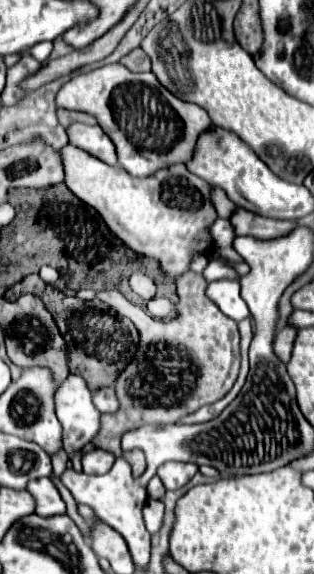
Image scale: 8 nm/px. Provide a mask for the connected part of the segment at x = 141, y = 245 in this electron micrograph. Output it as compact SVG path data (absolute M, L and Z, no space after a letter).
M66 145L58 153L62 155L66 187L80 201L84 201L86 205L90 205L98 211L98 215L104 219L104 223L112 231L112 235L116 235L134 253L158 259L162 265L162 271L166 275L172 275L172 279L180 277L184 271L188 271L192 253L206 255L210 251L212 237L208 235L208 227L218 217L216 209L210 203L210 185L204 179L198 179L196 175L192 175L184 165L170 165L170 167L164 167L164 171L156 171L154 175L148 175L146 179L136 179L122 167L110 167L74 145Z

